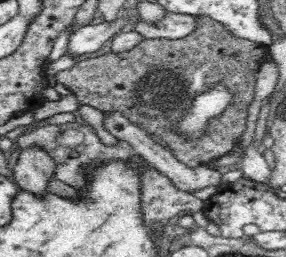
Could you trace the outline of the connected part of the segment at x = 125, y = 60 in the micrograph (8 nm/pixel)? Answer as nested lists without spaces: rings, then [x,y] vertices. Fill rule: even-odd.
[[[195,16],[196,29],[185,38],[177,40],[146,39],[144,38],[136,47],[122,54],[104,54],[97,58],[89,58],[74,64],[74,67],[56,73],[57,82],[64,84],[76,96],[81,105],[88,105],[103,113],[118,112],[129,119],[131,123],[142,128],[148,135],[158,139],[168,148],[173,156],[188,167],[199,167],[234,152],[242,143],[242,135],[246,131],[248,106],[254,101],[256,73],[263,63],[266,63],[269,46],[253,42],[230,33],[220,22],[208,16]],[[216,83],[222,83],[235,95],[229,109],[218,119],[212,121],[206,136],[200,140],[187,141],[178,137],[174,132],[174,125],[182,119],[194,96],[200,95],[207,88]]]

